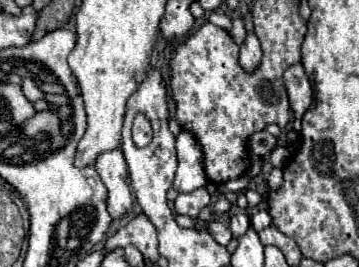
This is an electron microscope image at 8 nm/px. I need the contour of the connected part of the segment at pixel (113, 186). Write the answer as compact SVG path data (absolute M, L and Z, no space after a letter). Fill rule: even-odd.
M120 149L106 151L96 159L96 171L108 189L106 209L116 221L124 217L132 207L132 191L128 185L128 169Z

